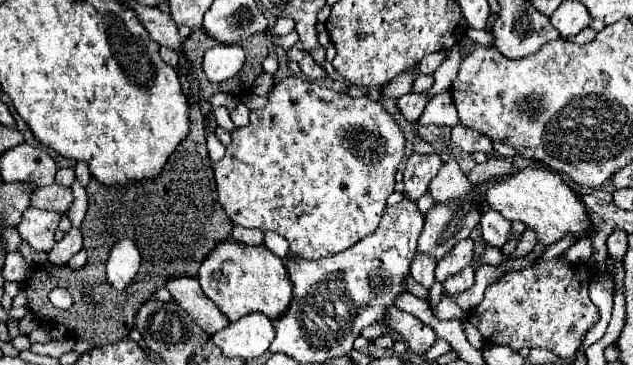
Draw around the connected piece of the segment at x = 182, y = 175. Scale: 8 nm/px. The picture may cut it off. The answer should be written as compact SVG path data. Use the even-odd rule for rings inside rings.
M194 29L192 35L182 43L182 53L192 61L192 69L180 71L180 75L184 75L190 81L190 101L188 101L188 105L192 107L190 133L180 141L176 151L170 155L162 173L154 179L132 181L126 185L104 185L94 177L90 179L86 187L88 211L80 225L84 237L84 251L88 253L86 267L74 271L68 265L58 267L50 261L32 267L30 279L24 283L24 293L28 297L28 307L36 319L52 323L56 327L60 325L76 341L88 341L94 347L104 347L108 343L120 341L128 337L128 333L134 327L138 309L152 299L156 289L166 287L166 283L174 275L176 277L194 275L194 265L204 261L206 253L214 249L216 241L230 237L234 223L226 217L226 211L216 195L212 161L206 151L204 119L196 103L196 95L208 95L206 91L202 91L202 85L208 85L210 81L202 73L200 61L204 51L208 51L214 45L216 41L212 37L206 37L204 29ZM124 237L132 239L140 249L142 265L132 285L124 291L118 291L110 287L106 281L106 261L110 249ZM58 283L66 283L66 289L74 299L72 307L68 309L56 309L48 299L48 293L56 289ZM80 283L92 289L96 305L86 305L80 301Z

